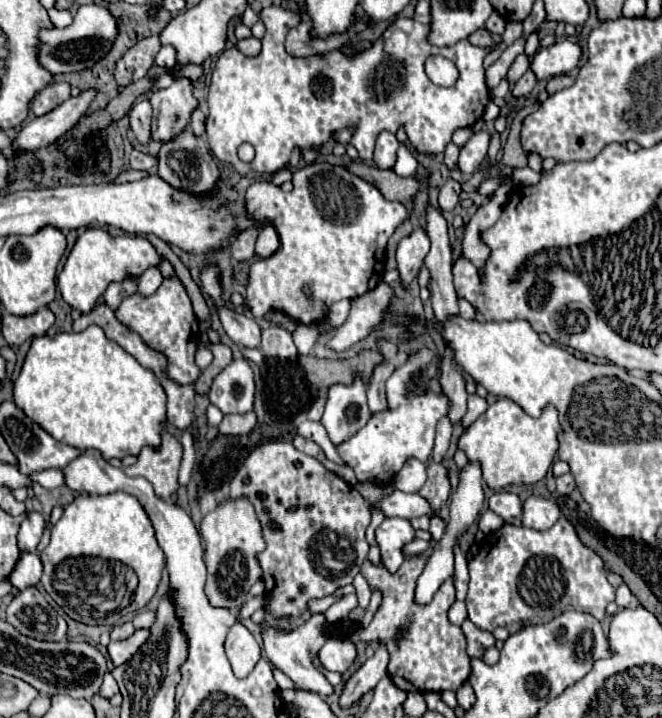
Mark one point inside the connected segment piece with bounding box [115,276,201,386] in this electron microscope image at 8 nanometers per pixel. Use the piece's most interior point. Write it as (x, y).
(165, 321)

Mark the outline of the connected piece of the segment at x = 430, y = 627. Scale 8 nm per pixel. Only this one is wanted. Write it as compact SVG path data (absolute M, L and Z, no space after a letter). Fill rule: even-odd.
M413 556L405 558L401 568L395 574L389 574L385 566L373 566L371 562L365 562L361 566L361 574L367 578L371 588L379 588L383 592L383 604L379 606L377 614L373 616L371 624L361 630L359 624L353 624L351 634L349 628L335 626L331 628L331 634L337 638L351 638L353 642L365 640L379 640L389 646L391 652L391 662L389 662L389 678L393 684L405 692L443 692L443 690L457 690L471 672L469 656L465 652L467 640L465 634L459 626L453 626L447 620L447 610L455 602L455 586L453 578L445 580L443 586L437 590L433 596L433 602L427 606L419 606L413 600L415 594L415 582L425 568L425 556ZM405 628L405 636L395 642L395 634Z

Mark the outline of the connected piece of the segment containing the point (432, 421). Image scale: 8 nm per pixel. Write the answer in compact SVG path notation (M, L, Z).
M427 348L409 356L407 364L397 368L387 380L389 408L373 414L365 428L361 428L345 444L337 446L337 452L355 470L359 482L389 484L407 458L417 458L421 462L427 462L431 458L435 426L443 416L447 416L449 410L449 400L441 392L435 364L437 358Z

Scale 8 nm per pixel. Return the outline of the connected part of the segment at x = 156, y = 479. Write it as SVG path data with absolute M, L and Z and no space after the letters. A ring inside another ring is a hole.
M165 434L161 448L159 450L143 448L137 462L125 468L125 474L147 478L153 484L157 498L169 502L179 488L177 472L181 466L181 456L183 456L181 442L175 436Z

